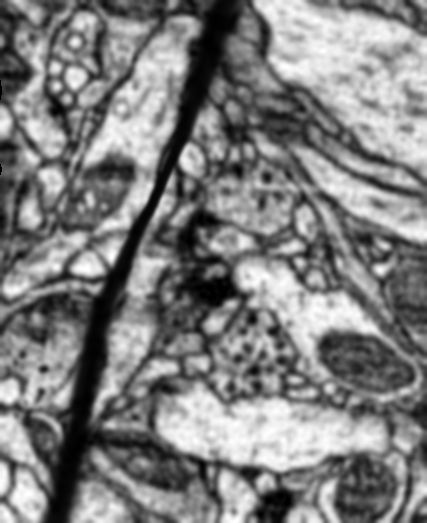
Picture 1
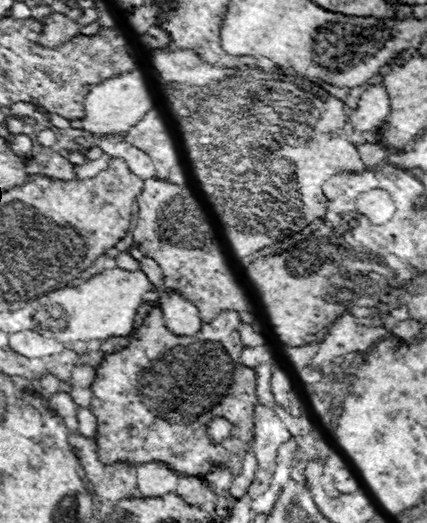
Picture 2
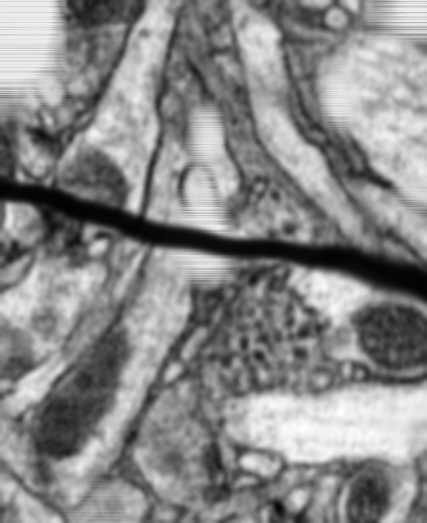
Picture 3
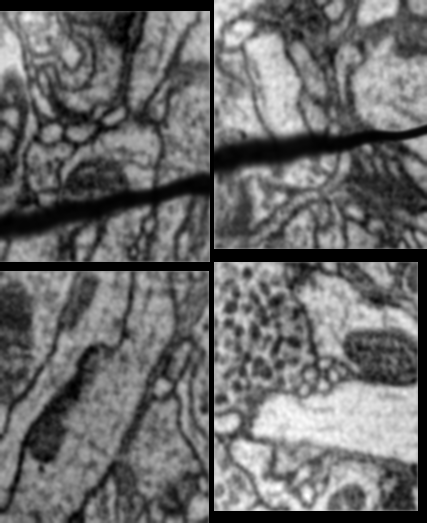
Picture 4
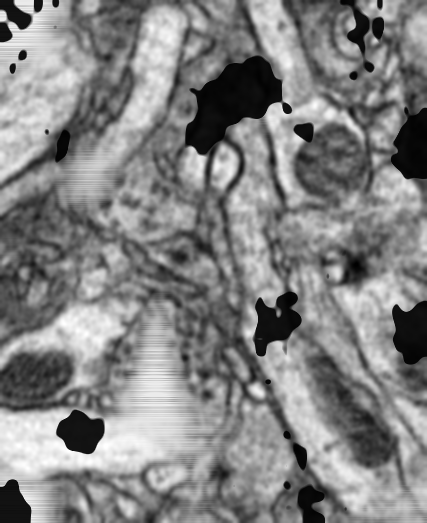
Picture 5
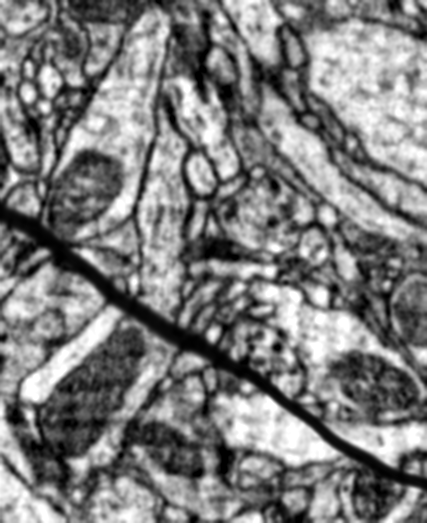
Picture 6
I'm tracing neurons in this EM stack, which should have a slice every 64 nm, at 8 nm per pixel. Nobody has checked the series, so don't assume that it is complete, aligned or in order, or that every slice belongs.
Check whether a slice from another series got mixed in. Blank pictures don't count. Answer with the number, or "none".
2

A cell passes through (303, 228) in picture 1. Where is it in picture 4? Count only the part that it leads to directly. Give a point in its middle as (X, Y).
(251, 333)

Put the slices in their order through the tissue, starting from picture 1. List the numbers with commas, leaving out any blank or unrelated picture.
1, 6, 3, 5, 4

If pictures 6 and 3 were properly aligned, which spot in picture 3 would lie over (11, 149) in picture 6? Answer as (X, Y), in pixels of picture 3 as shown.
(17, 156)

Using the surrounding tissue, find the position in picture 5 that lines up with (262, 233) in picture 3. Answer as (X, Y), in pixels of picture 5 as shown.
(160, 209)

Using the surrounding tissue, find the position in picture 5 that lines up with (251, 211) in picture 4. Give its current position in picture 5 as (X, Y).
(170, 255)

